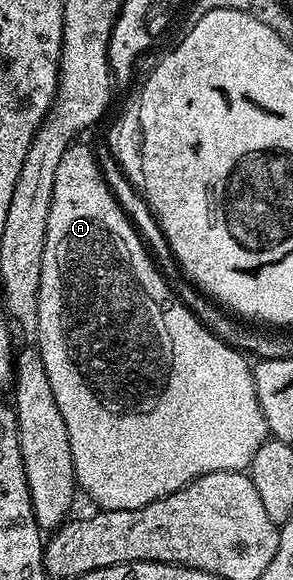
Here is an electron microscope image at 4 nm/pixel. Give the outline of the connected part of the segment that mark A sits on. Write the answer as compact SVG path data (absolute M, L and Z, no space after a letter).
M81 142L73 143L62 154L62 162L58 162L58 174L54 174L54 198L50 202L50 218L46 222L46 242L42 258L42 282L38 290L38 314L36 315L35 331L40 332L38 351L46 378L50 378L50 390L54 390L54 402L58 402L58 410L62 410L62 422L66 422L66 434L70 434L70 454L72 465L76 471L76 482L92 495L97 509L105 512L114 510L138 510L145 508L163 496L169 496L182 486L186 486L194 478L202 474L210 474L218 470L247 469L252 463L258 446L269 439L270 433L266 426L266 418L259 408L256 397L254 378L251 376L253 365L248 364L249 357L233 348L227 339L219 340L178 297L172 293L164 276L152 265L144 244L138 233L132 229L126 213L120 209L116 196L110 185L104 181L104 172L96 161L96 156Z

